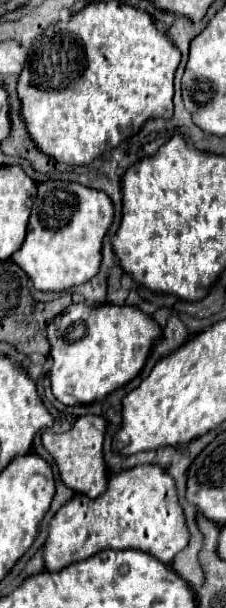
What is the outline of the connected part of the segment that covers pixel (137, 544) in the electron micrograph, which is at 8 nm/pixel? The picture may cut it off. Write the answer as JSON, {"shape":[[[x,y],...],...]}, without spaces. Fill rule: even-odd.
{"shape":[[[146,464],[112,474],[108,490],[94,500],[84,494],[72,496],[50,520],[44,544],[44,564],[46,570],[56,572],[110,548],[142,550],[156,556],[160,562],[170,564],[186,544],[188,528],[176,498],[174,480],[160,466]]]}

